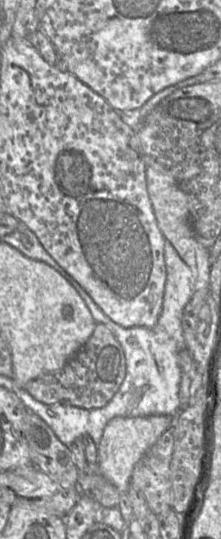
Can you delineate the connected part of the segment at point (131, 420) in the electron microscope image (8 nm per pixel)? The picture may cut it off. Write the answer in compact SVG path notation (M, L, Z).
M151 415L141 417L114 417L104 428L98 445L98 465L103 476L120 493L126 493L131 485L131 475L135 464L155 444L160 436L173 424L173 416Z

